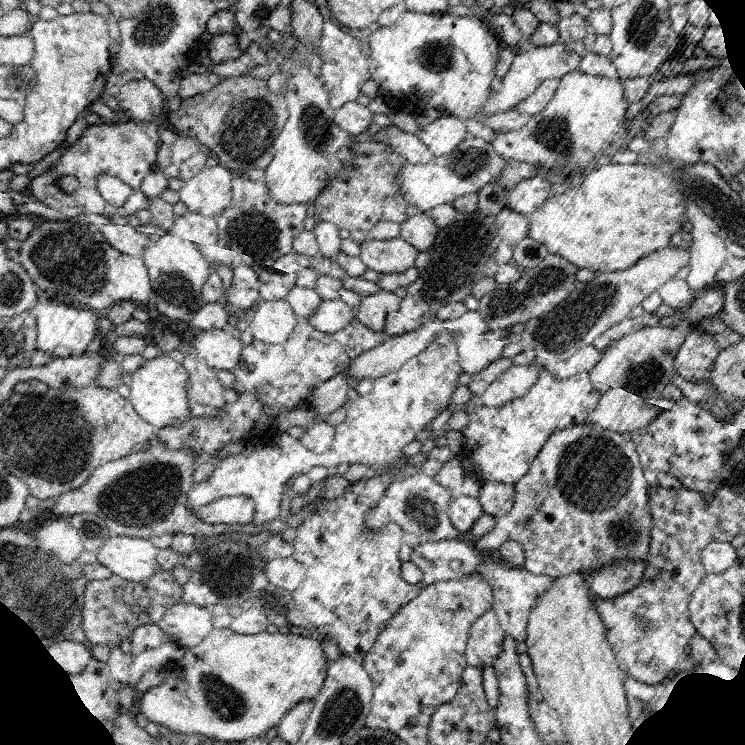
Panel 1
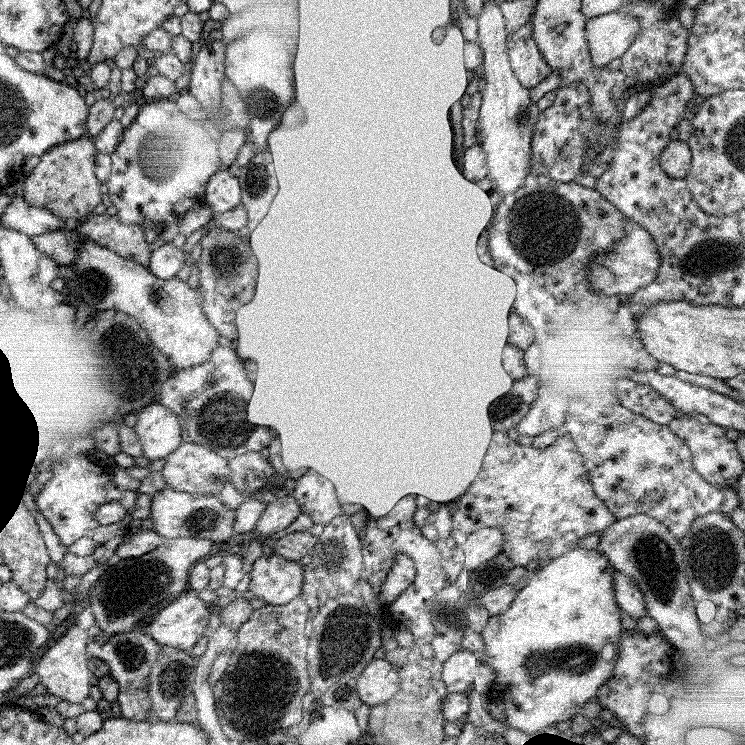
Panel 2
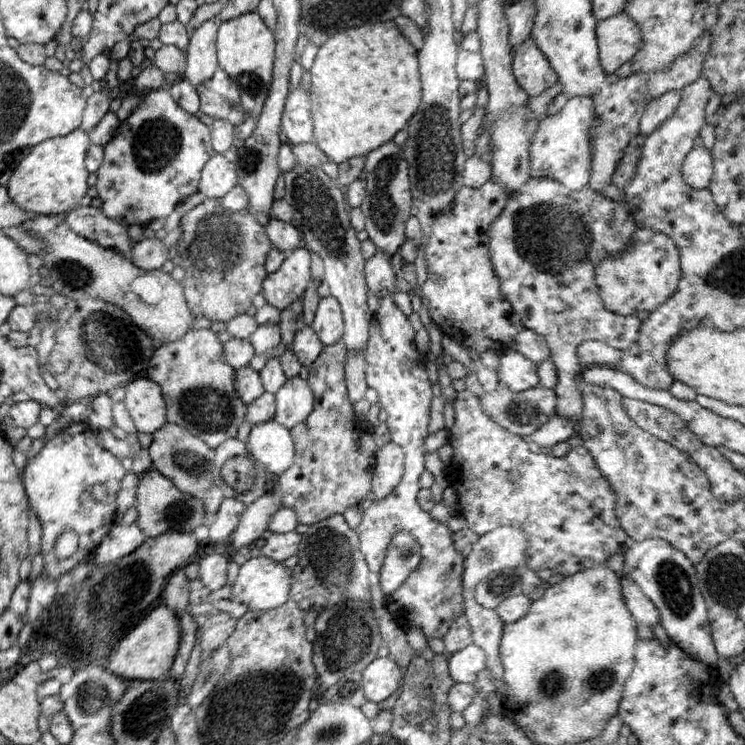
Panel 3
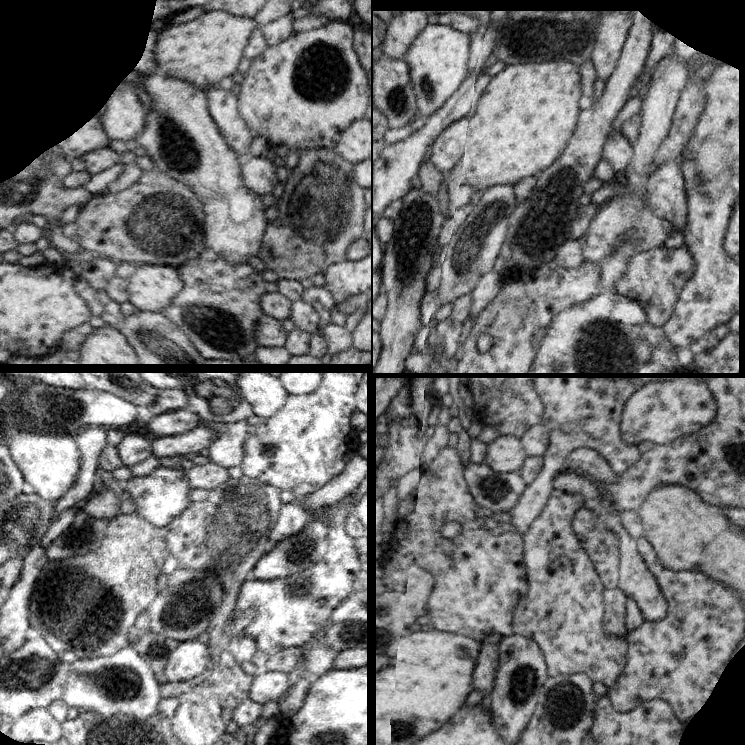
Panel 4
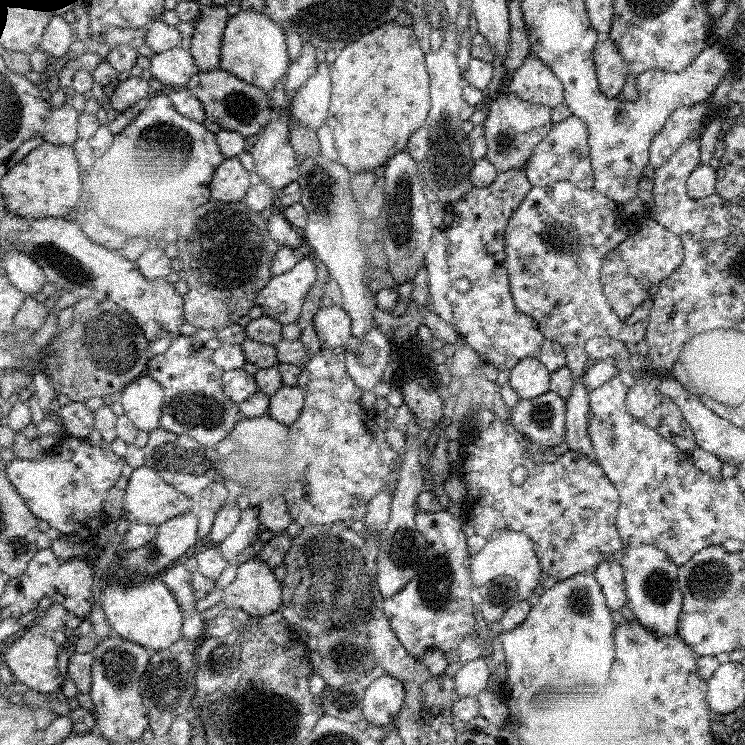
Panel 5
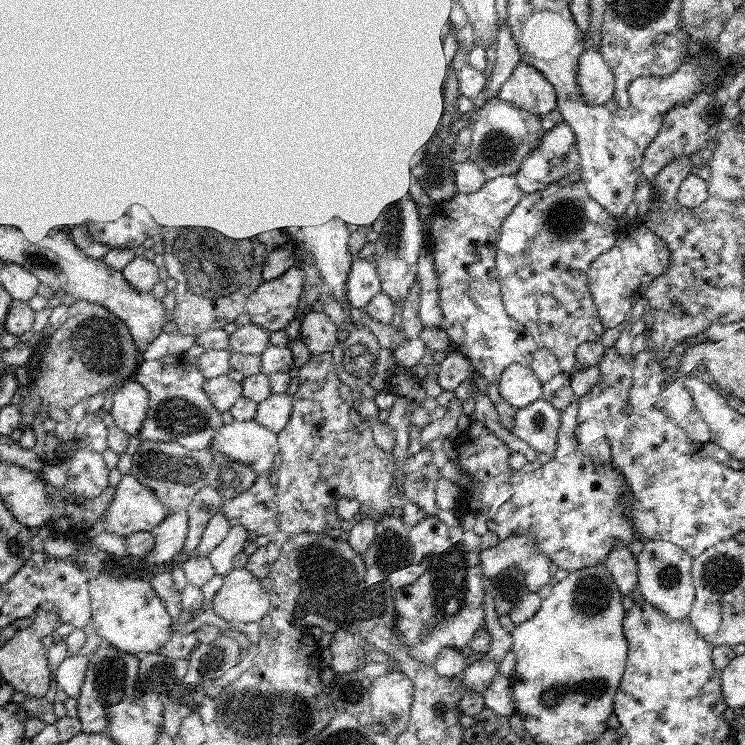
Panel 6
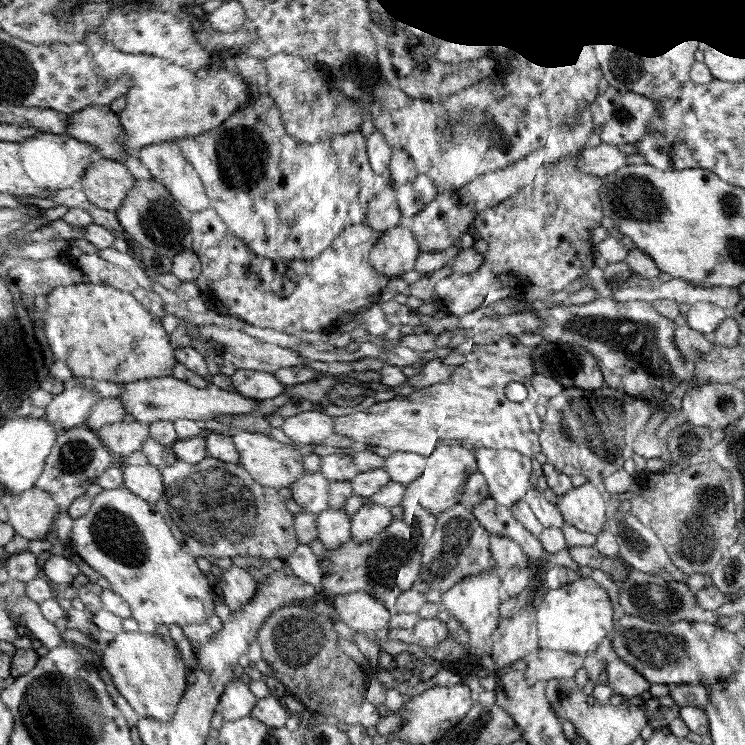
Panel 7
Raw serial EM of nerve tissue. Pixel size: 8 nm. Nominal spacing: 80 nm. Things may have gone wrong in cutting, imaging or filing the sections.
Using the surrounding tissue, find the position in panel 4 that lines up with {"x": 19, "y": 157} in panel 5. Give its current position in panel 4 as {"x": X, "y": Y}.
{"x": 195, "y": 14}

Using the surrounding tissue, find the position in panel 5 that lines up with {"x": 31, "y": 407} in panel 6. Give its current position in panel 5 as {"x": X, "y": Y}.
{"x": 42, "y": 401}

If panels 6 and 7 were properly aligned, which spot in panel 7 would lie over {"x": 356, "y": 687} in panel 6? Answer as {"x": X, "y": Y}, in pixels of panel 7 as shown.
{"x": 685, "y": 438}

